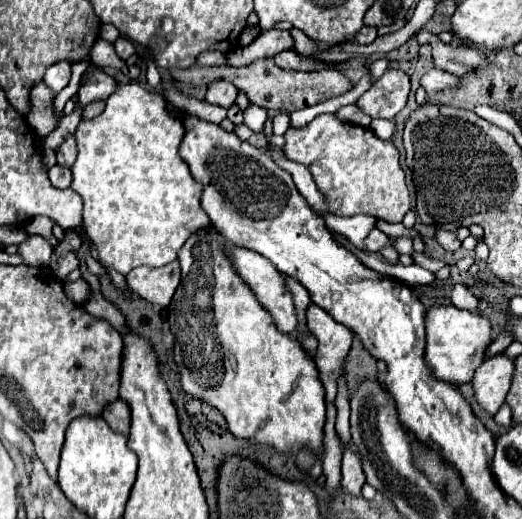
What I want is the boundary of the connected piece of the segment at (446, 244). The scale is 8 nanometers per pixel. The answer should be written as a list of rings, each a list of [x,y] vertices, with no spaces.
[[[438,229],[438,231],[436,231],[436,241],[438,241],[446,251],[456,251],[456,249],[460,249],[460,241],[458,241],[456,233],[452,233],[452,231]]]

